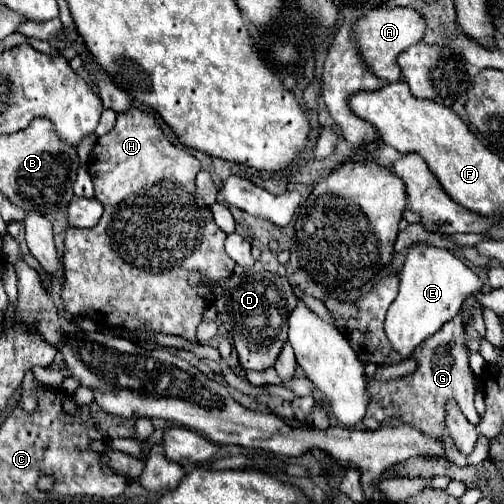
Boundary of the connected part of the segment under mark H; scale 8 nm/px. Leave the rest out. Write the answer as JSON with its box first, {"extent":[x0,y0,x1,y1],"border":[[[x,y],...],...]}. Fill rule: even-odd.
{"extent":[62,107,236,341],"border":[[[132,107],[124,113],[118,113],[114,129],[110,133],[106,133],[104,137],[100,137],[92,149],[92,169],[90,169],[90,159],[88,159],[88,173],[92,175],[94,191],[96,191],[94,197],[98,201],[102,201],[102,205],[104,205],[102,219],[98,221],[98,225],[94,225],[90,229],[72,229],[72,227],[66,229],[66,237],[64,237],[64,287],[62,287],[62,301],[64,301],[66,311],[70,311],[72,315],[90,317],[98,323],[98,327],[122,327],[122,329],[146,327],[146,329],[156,331],[156,333],[170,333],[170,335],[180,335],[188,341],[196,341],[196,327],[202,321],[202,313],[212,305],[212,293],[202,293],[200,287],[214,287],[218,281],[228,279],[232,275],[234,265],[236,265],[224,251],[226,233],[214,223],[210,209],[204,205],[204,201],[194,191],[194,179],[196,179],[198,171],[200,171],[200,161],[194,155],[190,155],[188,151],[172,145],[150,113],[146,113],[140,107]],[[190,273],[204,275],[208,279],[208,285],[188,285]]]}

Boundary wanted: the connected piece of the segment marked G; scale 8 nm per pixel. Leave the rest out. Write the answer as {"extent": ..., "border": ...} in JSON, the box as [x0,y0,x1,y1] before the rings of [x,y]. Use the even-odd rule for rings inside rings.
{"extent":[364,311,480,443],"border":[[[462,311],[452,321],[444,323],[444,329],[440,329],[436,335],[432,335],[420,349],[416,349],[414,357],[418,359],[418,369],[412,375],[394,379],[394,381],[370,381],[368,389],[372,393],[372,407],[368,407],[368,413],[364,415],[364,427],[366,429],[378,429],[378,425],[386,423],[386,411],[392,411],[394,417],[400,417],[406,425],[422,431],[424,435],[432,439],[440,439],[446,443],[446,427],[444,423],[444,407],[448,399],[456,399],[466,419],[474,425],[480,423],[480,415],[474,407],[474,373],[468,367],[468,355],[464,347],[464,321],[468,313]]]}

